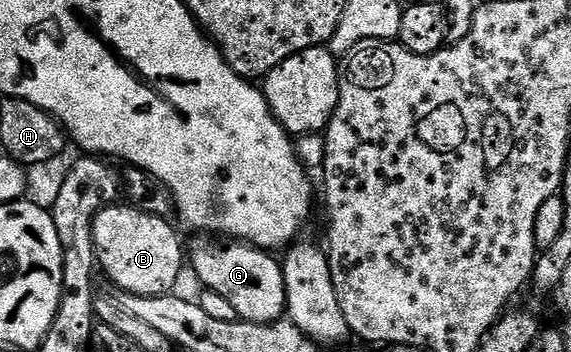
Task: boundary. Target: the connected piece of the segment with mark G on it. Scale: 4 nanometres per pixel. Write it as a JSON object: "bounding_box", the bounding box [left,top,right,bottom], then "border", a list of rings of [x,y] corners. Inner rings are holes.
{"bounding_box":[189,236,286,324],"border":[[[199,236],[196,239],[189,246],[189,265],[196,270],[206,289],[219,293],[224,300],[229,300],[229,304],[233,304],[240,320],[269,324],[280,321],[286,315],[283,267],[274,253],[238,240],[224,244],[211,236]]]}

